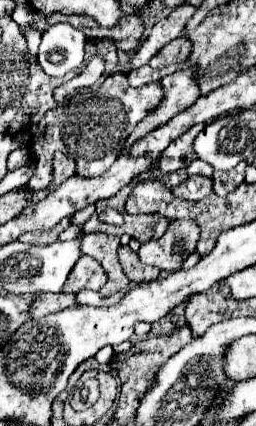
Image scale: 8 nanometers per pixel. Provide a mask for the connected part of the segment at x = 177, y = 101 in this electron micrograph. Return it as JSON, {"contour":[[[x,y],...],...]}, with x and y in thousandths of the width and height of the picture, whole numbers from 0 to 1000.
{"contour":[[[734,162],[719,171],[672,171],[648,176],[633,190],[633,214],[641,214],[641,242],[625,242],[625,251],[609,251],[609,261],[594,261],[594,270],[570,270],[516,308],[516,317],[500,317],[492,340],[477,350],[477,359],[500,359],[508,345],[555,326],[570,312],[602,308],[609,298],[633,298],[641,289],[656,289],[680,270],[695,270],[703,261],[727,261],[750,242],[766,242],[766,232],[781,228],[781,214],[766,204],[758,190],[758,167]]]}

